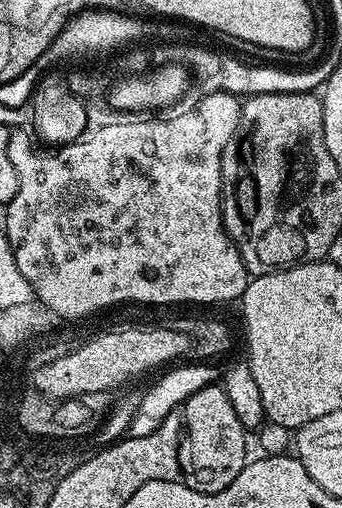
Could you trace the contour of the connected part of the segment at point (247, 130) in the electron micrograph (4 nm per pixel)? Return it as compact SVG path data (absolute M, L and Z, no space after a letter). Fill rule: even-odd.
M242 112L236 134L232 134L222 155L222 225L238 247L251 277L282 271L279 264L262 264L262 268L254 268L254 260L250 260L250 256L258 256L258 252L254 252L254 220L258 220L258 208L262 208L262 188L258 188L258 172L254 172L254 120Z

